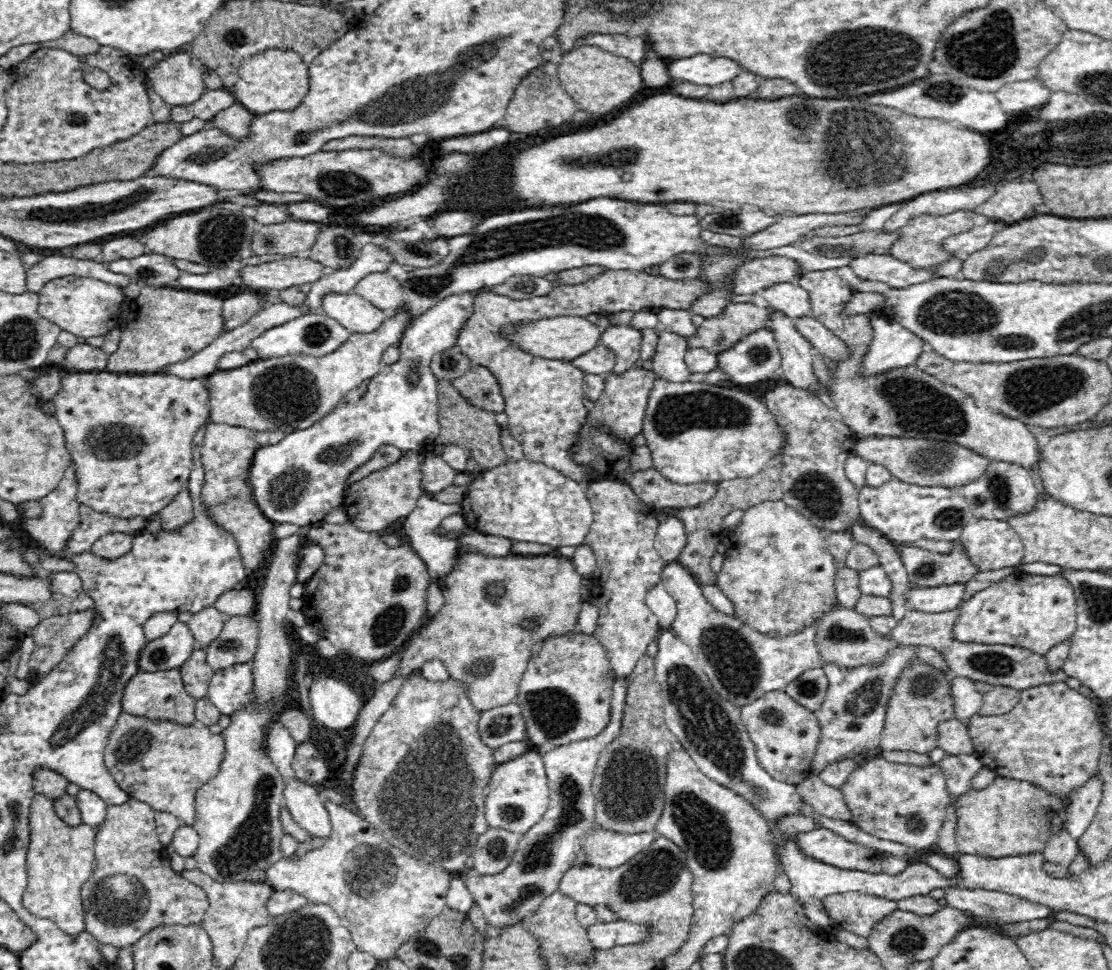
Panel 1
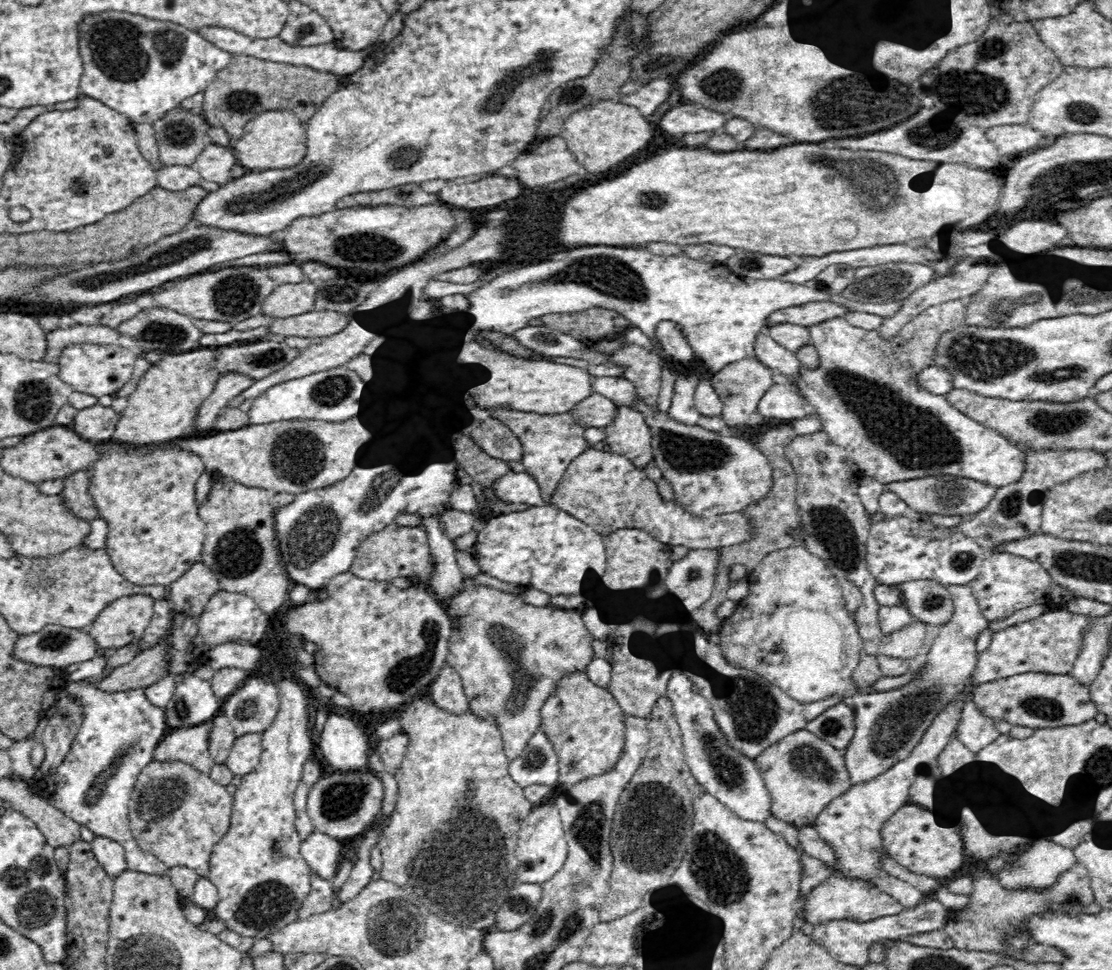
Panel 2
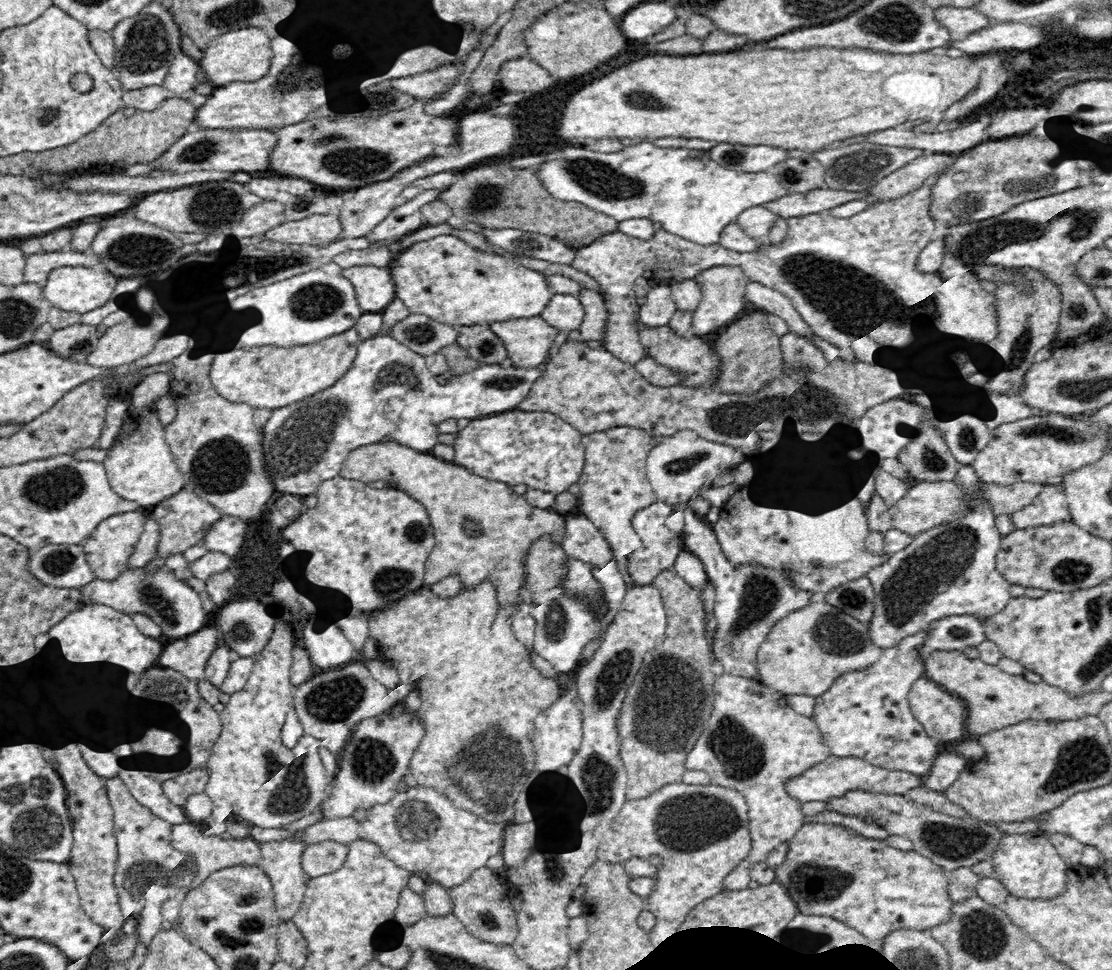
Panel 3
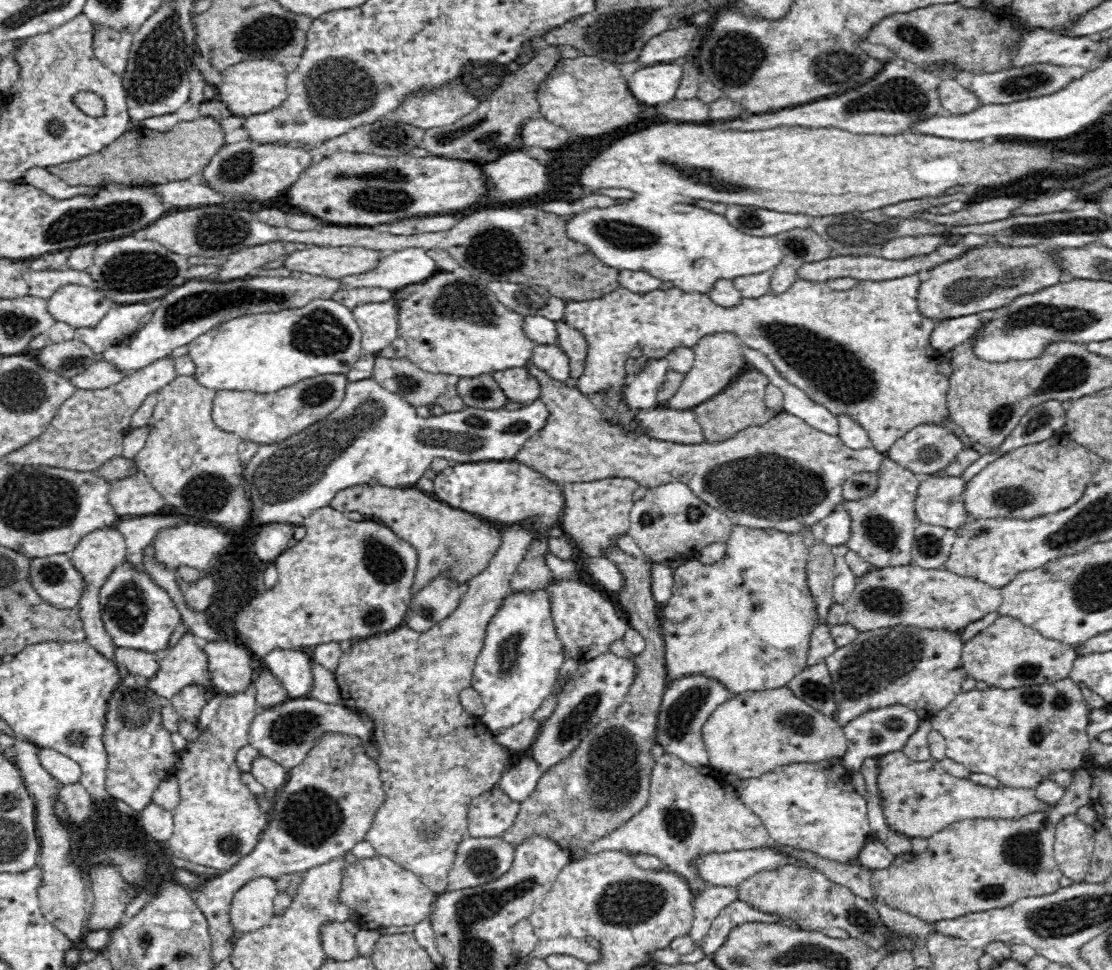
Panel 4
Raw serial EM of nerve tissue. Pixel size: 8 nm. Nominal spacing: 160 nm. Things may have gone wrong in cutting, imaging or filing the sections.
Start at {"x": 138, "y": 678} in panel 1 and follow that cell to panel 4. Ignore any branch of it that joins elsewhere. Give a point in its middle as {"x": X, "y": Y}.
{"x": 184, "y": 667}

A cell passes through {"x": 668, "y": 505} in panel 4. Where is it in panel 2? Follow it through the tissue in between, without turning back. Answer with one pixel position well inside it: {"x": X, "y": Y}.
{"x": 690, "y": 581}

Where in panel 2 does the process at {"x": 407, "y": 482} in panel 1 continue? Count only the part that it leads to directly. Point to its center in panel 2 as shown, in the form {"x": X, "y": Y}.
{"x": 397, "y": 551}

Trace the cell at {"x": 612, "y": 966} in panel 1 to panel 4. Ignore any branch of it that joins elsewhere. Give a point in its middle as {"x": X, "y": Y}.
{"x": 634, "y": 912}

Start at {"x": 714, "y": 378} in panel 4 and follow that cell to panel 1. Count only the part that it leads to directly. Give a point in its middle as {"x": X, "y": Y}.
{"x": 719, "y": 333}

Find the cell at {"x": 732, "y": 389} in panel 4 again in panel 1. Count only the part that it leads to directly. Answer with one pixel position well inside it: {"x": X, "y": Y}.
{"x": 701, "y": 523}

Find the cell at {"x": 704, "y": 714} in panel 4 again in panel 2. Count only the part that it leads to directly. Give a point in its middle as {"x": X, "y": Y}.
{"x": 753, "y": 713}

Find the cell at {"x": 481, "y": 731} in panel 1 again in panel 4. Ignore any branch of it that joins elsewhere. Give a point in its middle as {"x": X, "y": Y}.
{"x": 519, "y": 667}

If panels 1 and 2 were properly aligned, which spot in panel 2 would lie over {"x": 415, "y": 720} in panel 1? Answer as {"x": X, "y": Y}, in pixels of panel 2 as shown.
{"x": 441, "y": 773}

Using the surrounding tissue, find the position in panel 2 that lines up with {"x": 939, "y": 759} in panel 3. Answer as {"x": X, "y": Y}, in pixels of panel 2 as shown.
{"x": 914, "y": 890}

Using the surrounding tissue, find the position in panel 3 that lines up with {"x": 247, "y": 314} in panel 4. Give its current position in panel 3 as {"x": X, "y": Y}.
{"x": 244, "y": 285}

